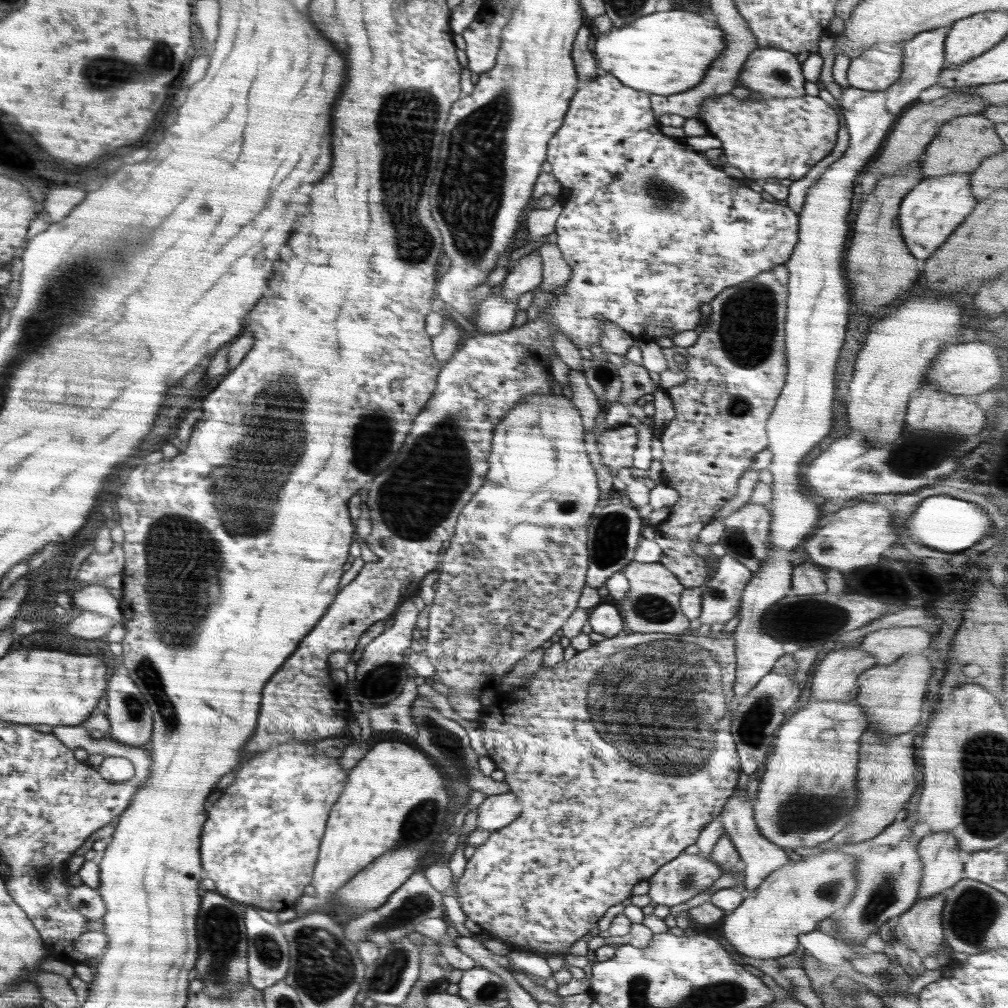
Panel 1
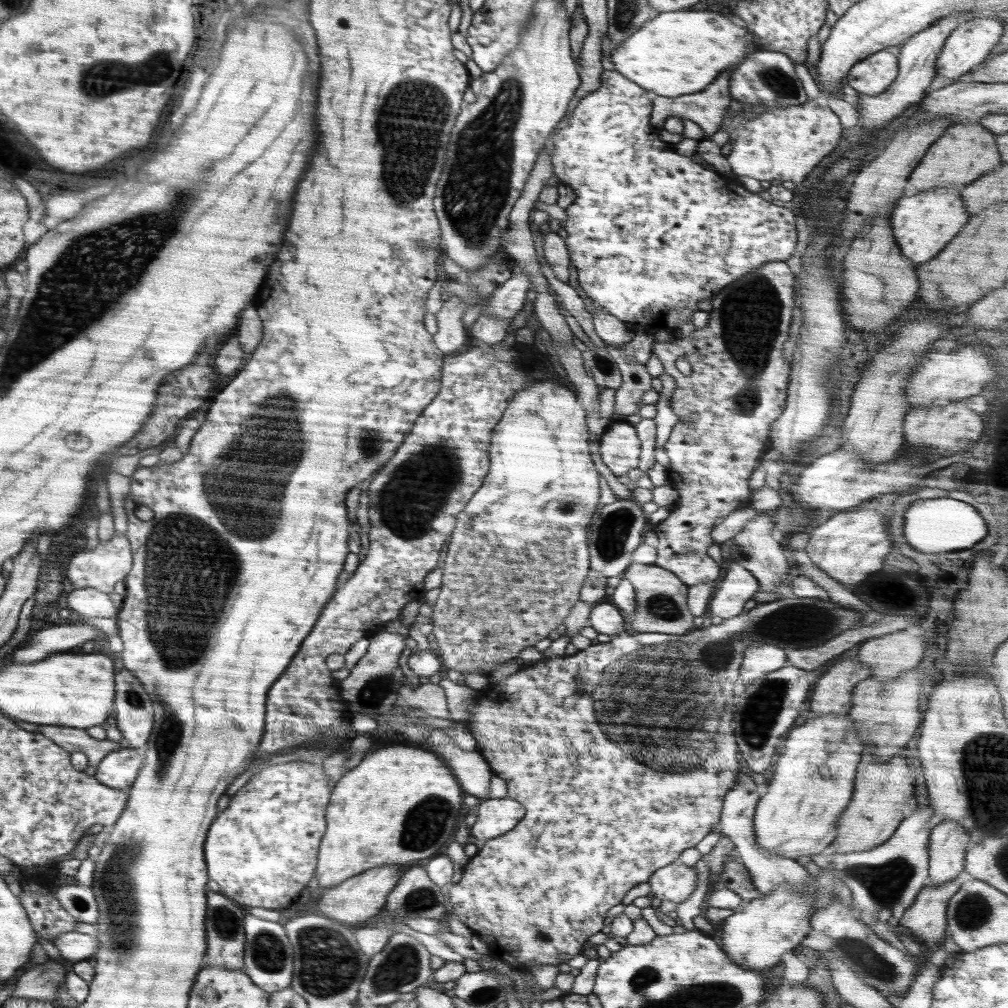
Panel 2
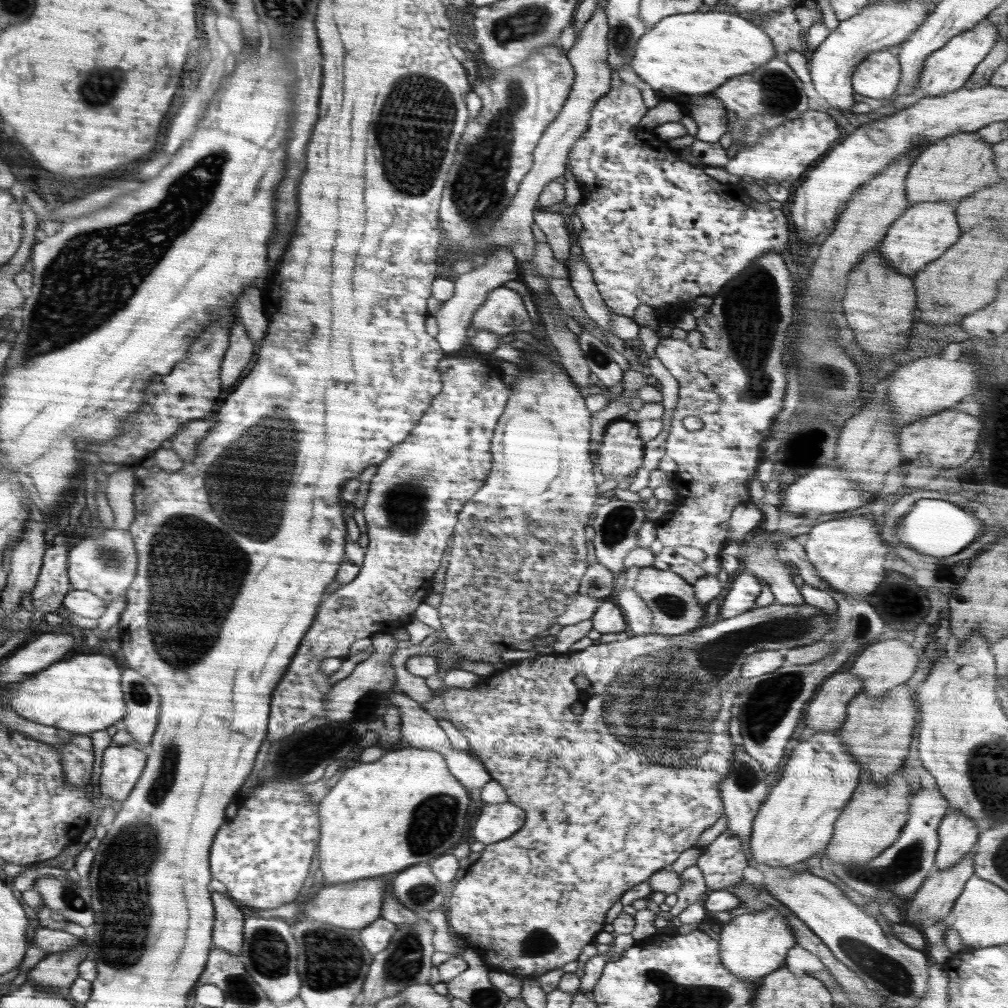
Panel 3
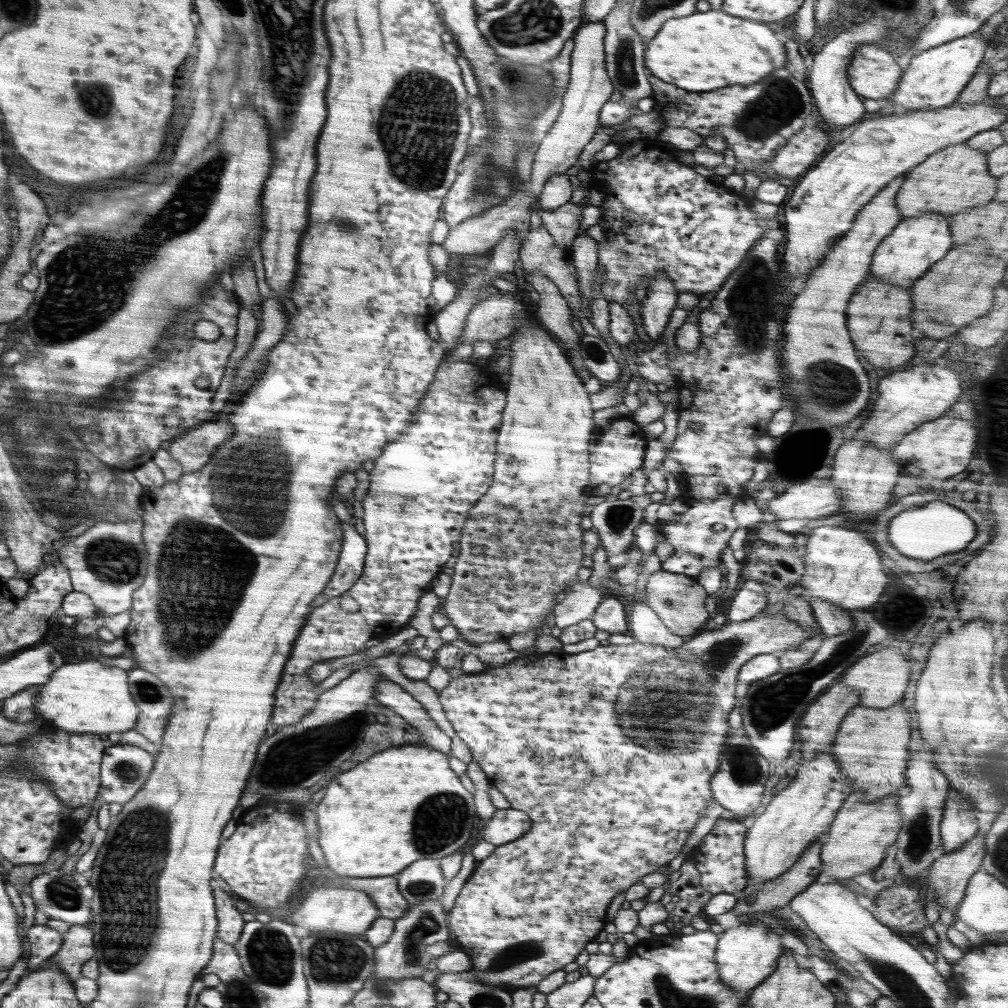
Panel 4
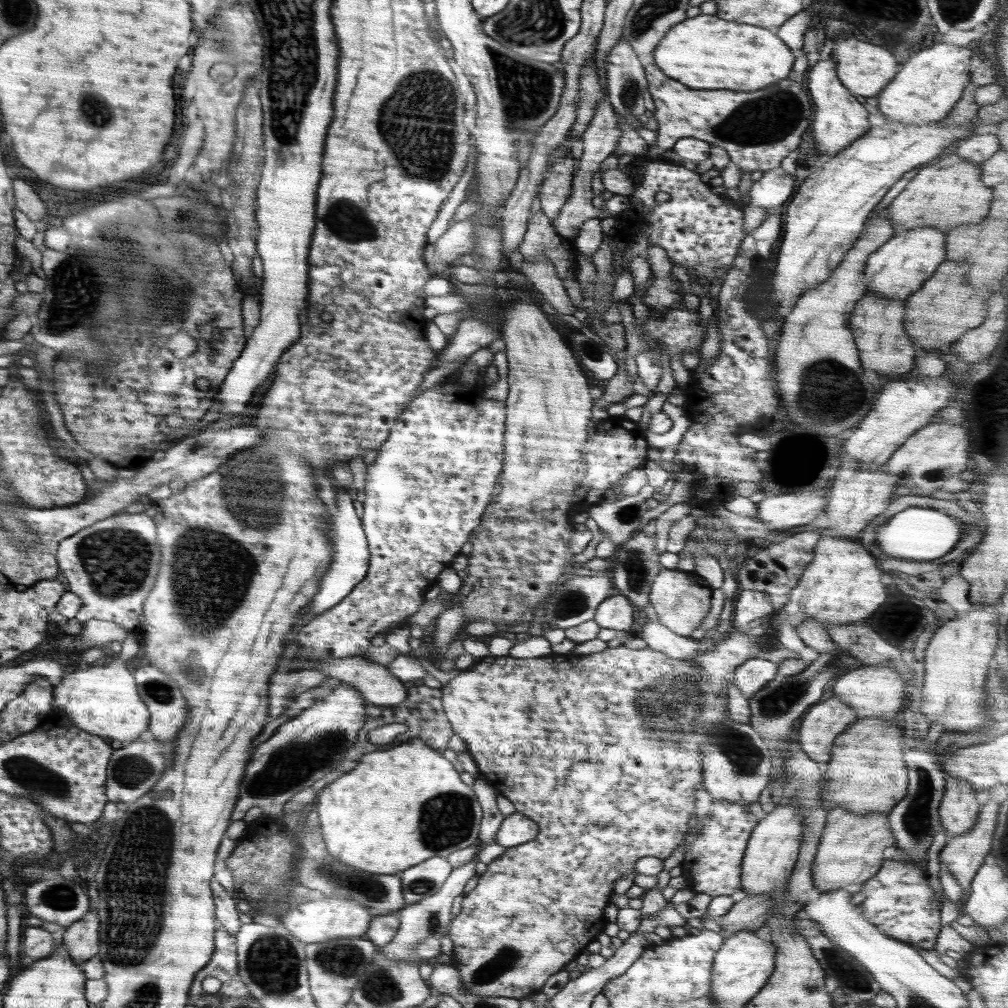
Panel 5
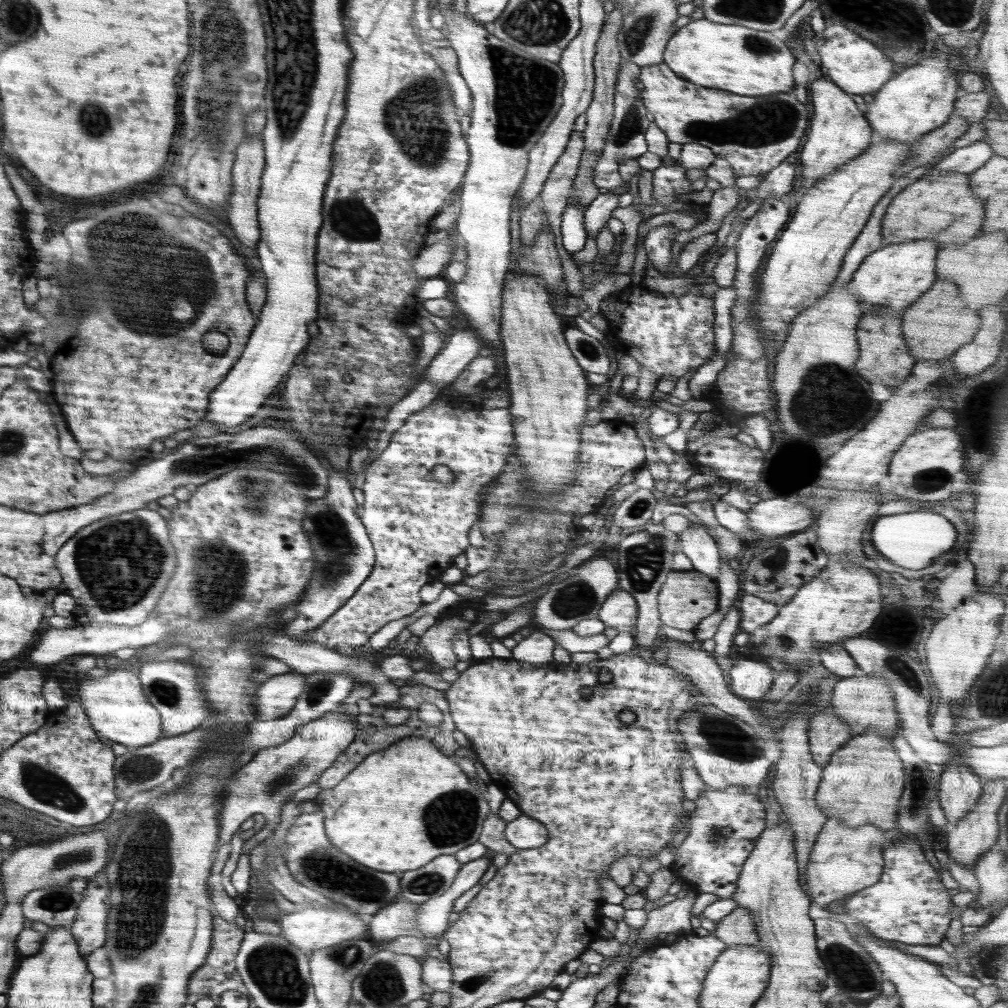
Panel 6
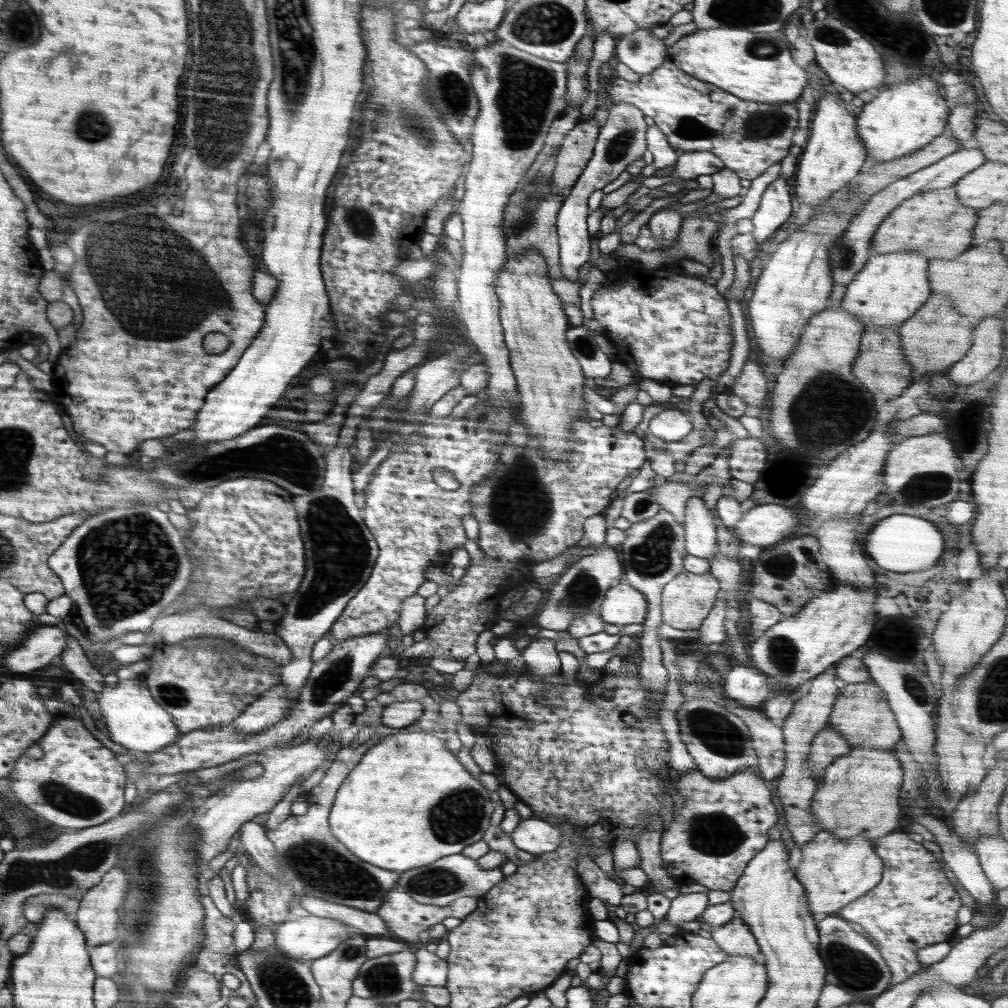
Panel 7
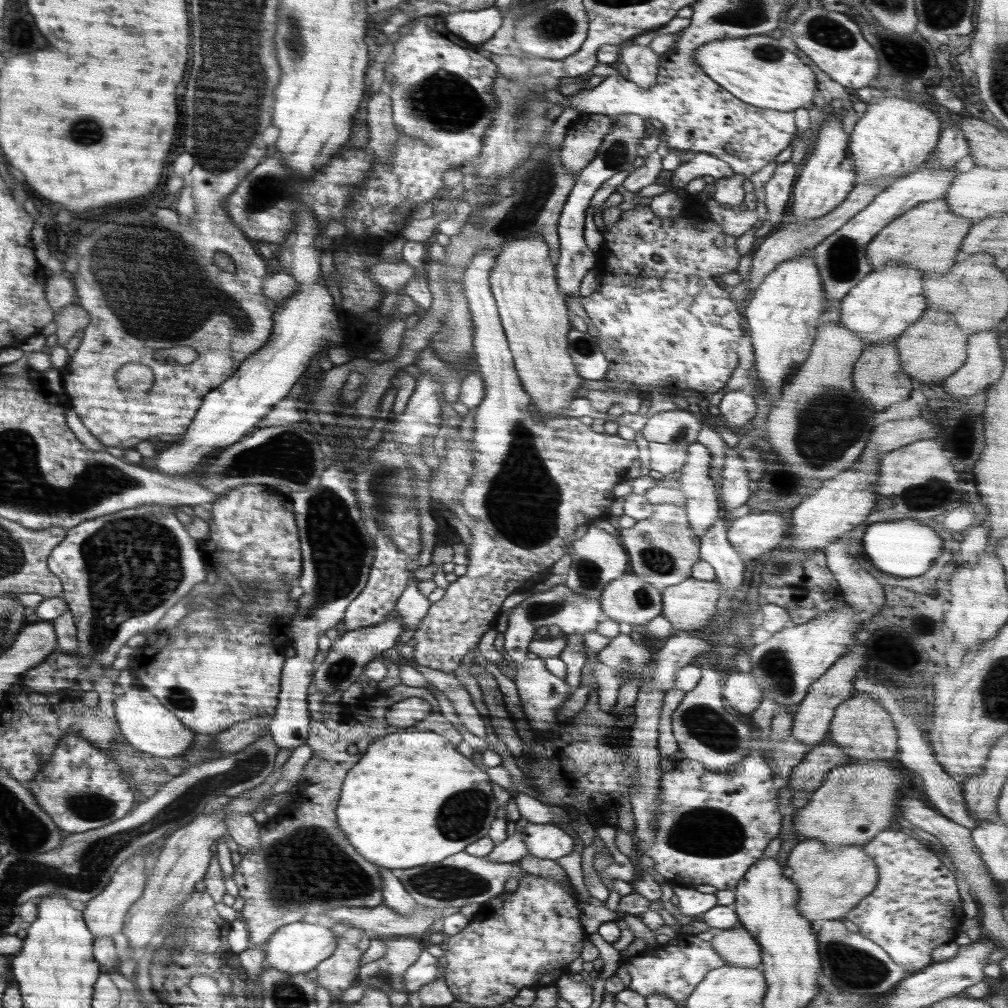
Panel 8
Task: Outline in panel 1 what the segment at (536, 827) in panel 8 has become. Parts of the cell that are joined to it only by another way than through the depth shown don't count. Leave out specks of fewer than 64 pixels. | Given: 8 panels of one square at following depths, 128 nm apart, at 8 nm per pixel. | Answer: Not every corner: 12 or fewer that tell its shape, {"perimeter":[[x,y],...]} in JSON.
{"perimeter":[[511,791],[488,796],[477,828],[490,832],[518,819],[522,801]]}

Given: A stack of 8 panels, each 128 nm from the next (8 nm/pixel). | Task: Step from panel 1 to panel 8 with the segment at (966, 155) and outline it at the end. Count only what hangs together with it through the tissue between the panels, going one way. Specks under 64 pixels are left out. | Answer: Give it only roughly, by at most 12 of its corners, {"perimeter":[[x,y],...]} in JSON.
{"perimeter":[[944,198],[924,202],[867,244],[873,271],[887,263],[942,274],[972,220]]}

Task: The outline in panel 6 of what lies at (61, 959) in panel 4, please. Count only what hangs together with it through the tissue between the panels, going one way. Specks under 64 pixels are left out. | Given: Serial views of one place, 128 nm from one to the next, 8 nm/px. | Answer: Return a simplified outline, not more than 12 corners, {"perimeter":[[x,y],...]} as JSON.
{"perimeter":[[106,874],[88,880],[72,924],[80,954],[106,940]]}

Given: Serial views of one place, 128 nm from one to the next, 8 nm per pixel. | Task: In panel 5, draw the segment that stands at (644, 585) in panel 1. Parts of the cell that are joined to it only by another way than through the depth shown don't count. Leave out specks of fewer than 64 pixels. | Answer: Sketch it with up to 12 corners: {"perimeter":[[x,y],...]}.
{"perimeter":[[663,568],[650,589],[660,623],[698,635],[713,588]]}

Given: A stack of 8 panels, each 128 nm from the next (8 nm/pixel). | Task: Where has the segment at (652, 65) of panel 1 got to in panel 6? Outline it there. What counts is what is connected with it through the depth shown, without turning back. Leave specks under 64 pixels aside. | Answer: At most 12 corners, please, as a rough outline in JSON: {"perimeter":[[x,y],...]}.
{"perimeter":[[707,18],[663,63],[688,82],[754,97],[793,90],[772,33]]}

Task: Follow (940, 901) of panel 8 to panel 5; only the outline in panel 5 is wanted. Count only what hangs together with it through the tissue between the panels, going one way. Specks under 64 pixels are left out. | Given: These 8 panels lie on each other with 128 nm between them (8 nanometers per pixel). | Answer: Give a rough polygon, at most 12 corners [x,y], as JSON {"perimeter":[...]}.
{"perimeter":[[885,859],[854,903],[884,934],[935,948],[925,867]]}

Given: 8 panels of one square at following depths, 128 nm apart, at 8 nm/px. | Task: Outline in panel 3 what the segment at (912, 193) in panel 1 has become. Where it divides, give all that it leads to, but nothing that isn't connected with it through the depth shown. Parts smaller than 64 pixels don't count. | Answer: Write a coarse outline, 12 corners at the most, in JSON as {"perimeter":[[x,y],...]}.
{"perimeter":[[920,202],[888,228],[879,251],[913,277],[958,238],[950,202]]}

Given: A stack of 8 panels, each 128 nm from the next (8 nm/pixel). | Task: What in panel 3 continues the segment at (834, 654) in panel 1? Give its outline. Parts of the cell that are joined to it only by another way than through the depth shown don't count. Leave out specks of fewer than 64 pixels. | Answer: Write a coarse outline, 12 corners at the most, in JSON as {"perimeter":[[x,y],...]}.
{"perimeter":[[850,670],[828,677],[808,706],[802,736],[836,730],[863,689]]}

